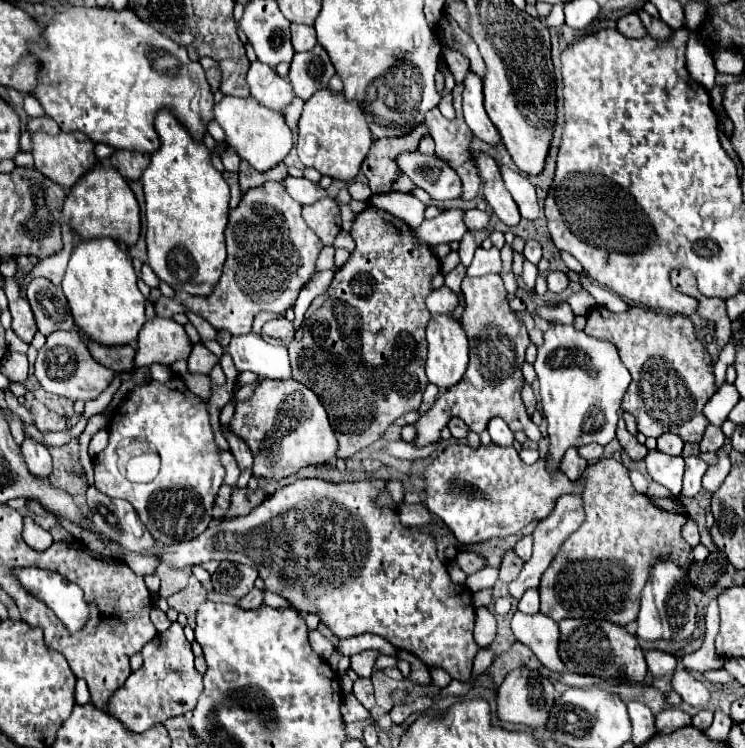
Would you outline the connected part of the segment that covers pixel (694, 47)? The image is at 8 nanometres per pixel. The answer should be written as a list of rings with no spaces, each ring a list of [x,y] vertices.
[[[693,32],[687,42],[687,70],[695,82],[705,86],[707,90],[713,88],[715,74],[717,74],[717,70],[713,66],[713,56],[709,54],[709,50],[703,44],[699,44],[699,40]]]

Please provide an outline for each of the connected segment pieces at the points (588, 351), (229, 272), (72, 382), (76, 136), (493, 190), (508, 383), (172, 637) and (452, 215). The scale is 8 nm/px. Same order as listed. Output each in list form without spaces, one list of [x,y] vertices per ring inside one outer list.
[[[557,324],[545,332],[545,342],[537,348],[533,366],[541,384],[543,414],[549,424],[549,452],[545,464],[547,472],[555,474],[567,448],[579,448],[591,442],[605,446],[615,438],[621,398],[627,392],[631,376],[611,342],[589,338],[585,332],[577,332],[565,324]]]
[[[265,182],[241,196],[235,210],[229,212],[227,236],[227,262],[223,276],[209,296],[175,294],[173,298],[161,296],[155,302],[159,318],[171,318],[183,310],[191,310],[207,320],[213,328],[225,328],[231,334],[249,334],[257,312],[285,312],[297,300],[301,286],[315,270],[317,254],[323,242],[305,224],[301,204],[295,202],[279,182]]]
[[[57,330],[47,336],[45,346],[39,350],[35,360],[35,376],[39,384],[57,396],[69,398],[69,400],[93,400],[97,398],[113,380],[113,372],[93,360],[93,356],[87,350],[85,340],[77,330]]]
[[[37,132],[33,136],[33,150],[31,152],[33,152],[33,158],[35,158],[35,168],[41,174],[45,174],[47,178],[55,180],[63,188],[71,188],[97,162],[97,156],[93,154],[93,146],[95,144],[83,132],[71,132],[71,134],[59,132],[57,136]]]
[[[481,154],[475,158],[475,164],[483,178],[483,196],[485,196],[487,204],[493,208],[493,212],[499,216],[499,220],[505,222],[507,226],[519,224],[519,220],[521,220],[519,208],[503,184],[497,162],[491,156]]]
[[[487,274],[479,278],[465,276],[461,288],[465,294],[465,312],[459,322],[463,324],[469,340],[469,368],[463,380],[455,388],[443,392],[429,408],[429,412],[425,412],[417,420],[415,444],[425,446],[437,442],[441,430],[449,424],[451,418],[461,418],[475,434],[481,434],[483,430],[487,430],[489,420],[495,416],[503,418],[513,432],[523,430],[529,440],[539,442],[541,432],[527,416],[521,400],[523,388],[521,366],[525,362],[529,336],[527,332],[523,336],[523,326],[507,302],[507,292],[503,288],[501,276],[499,274]]]
[[[173,622],[165,634],[153,638],[141,650],[141,654],[143,666],[131,672],[123,688],[119,688],[109,700],[109,712],[133,732],[145,732],[147,728],[165,722],[167,718],[191,712],[203,692],[203,676],[193,666],[191,644],[187,642],[183,628],[177,622]]]
[[[445,210],[443,214],[431,220],[423,220],[419,228],[411,228],[411,230],[415,232],[417,244],[429,244],[431,248],[443,242],[445,244],[459,242],[467,232],[461,210]]]

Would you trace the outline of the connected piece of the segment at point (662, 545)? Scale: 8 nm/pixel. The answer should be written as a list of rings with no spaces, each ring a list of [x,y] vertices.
[[[609,458],[583,472],[585,522],[559,548],[541,578],[541,612],[555,622],[563,618],[597,618],[617,626],[637,620],[639,596],[655,560],[671,560],[687,570],[691,548],[681,536],[685,514],[657,508],[645,494],[635,492],[627,468]]]

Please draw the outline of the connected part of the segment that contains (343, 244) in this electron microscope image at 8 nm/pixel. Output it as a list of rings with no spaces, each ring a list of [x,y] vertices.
[[[341,230],[341,232],[337,234],[337,238],[335,238],[333,246],[335,246],[335,248],[345,248],[345,250],[349,250],[349,252],[353,252],[353,250],[355,250],[355,242],[353,242],[351,234],[349,234],[349,232],[345,232],[345,230]]]

